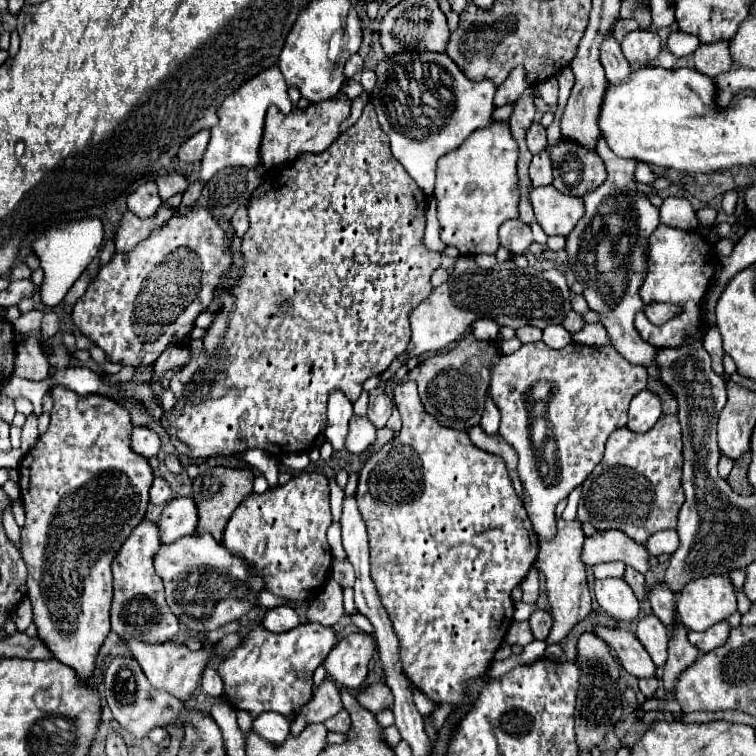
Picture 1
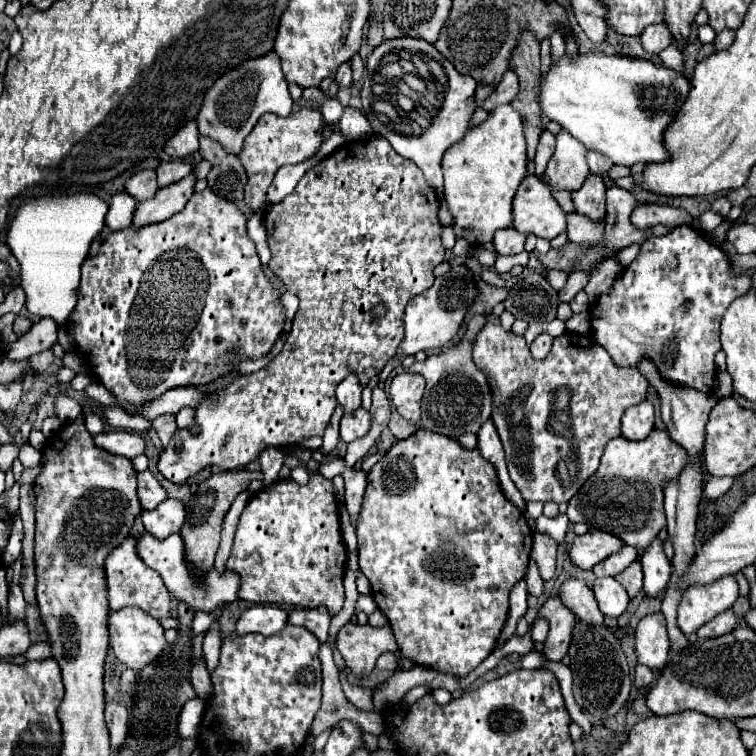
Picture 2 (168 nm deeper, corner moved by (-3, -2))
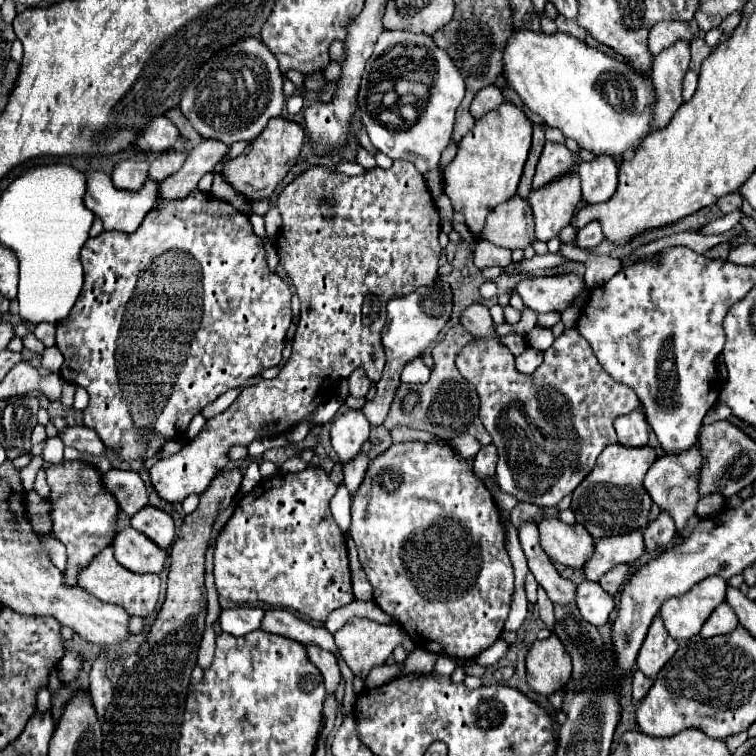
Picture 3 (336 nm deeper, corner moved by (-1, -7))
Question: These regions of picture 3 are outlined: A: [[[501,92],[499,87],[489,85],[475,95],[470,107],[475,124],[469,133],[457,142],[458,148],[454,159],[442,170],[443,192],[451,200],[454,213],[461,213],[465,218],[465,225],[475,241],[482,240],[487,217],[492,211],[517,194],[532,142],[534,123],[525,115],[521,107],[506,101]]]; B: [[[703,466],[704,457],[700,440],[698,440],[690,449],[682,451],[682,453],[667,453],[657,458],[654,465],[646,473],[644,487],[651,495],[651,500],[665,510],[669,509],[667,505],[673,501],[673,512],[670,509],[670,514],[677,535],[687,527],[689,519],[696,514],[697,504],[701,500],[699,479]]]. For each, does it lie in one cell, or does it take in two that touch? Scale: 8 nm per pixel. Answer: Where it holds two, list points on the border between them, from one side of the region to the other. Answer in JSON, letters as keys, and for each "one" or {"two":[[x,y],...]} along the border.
{"A":{"two":[[505,101],[497,108],[490,110],[475,120]]},"B":"one"}

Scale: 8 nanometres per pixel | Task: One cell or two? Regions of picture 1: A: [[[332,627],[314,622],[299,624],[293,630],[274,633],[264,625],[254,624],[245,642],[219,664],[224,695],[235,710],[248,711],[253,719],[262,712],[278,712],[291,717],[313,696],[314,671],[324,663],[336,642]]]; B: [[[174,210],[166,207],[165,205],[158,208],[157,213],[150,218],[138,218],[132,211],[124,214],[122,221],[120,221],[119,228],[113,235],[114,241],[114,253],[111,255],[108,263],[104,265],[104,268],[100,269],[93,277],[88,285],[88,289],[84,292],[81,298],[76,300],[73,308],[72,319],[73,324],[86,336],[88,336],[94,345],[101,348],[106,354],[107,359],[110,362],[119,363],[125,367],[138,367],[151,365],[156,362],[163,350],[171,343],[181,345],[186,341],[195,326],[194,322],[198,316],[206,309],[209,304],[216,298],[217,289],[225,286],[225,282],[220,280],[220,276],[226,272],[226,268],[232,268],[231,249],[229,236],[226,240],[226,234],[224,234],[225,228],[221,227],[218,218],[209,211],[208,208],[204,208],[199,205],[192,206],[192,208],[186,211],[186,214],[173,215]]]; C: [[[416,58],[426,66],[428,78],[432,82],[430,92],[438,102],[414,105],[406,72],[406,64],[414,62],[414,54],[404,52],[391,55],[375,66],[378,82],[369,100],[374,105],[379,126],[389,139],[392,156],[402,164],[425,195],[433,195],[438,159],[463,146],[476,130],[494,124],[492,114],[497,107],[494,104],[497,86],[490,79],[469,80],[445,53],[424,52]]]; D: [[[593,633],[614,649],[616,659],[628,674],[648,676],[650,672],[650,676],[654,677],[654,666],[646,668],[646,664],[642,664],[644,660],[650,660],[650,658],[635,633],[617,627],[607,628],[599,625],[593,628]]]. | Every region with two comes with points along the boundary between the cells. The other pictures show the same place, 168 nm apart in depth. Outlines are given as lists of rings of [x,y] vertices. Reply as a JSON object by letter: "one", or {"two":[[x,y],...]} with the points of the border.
{"A":"one","B":{"two":[[173,216],[159,225],[127,253],[114,253]]},"C":"one","D":"one"}

